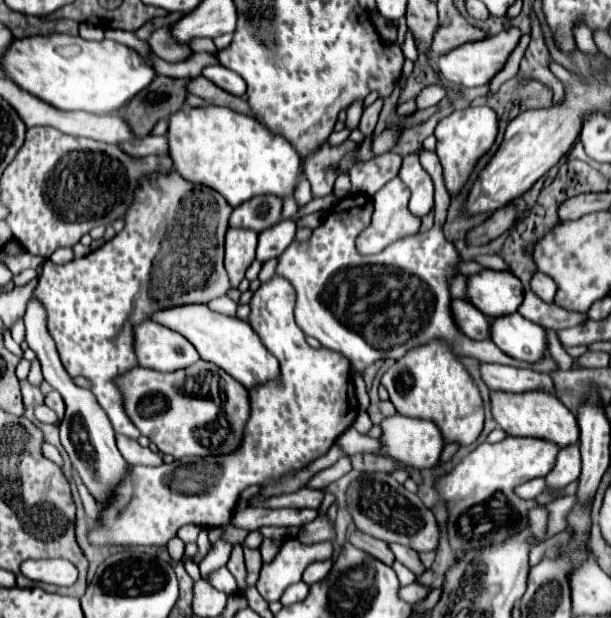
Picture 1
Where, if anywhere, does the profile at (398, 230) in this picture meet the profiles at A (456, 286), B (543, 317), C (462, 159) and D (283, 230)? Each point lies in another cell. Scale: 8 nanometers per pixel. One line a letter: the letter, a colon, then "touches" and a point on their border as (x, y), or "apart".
A: apart
B: apart
C: apart
D: apart

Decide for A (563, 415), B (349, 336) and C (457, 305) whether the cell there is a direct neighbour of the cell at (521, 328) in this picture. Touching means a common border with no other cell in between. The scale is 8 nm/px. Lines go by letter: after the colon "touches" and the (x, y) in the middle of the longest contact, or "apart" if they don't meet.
A: apart
B: touches (512, 356)
C: touches (489, 328)

